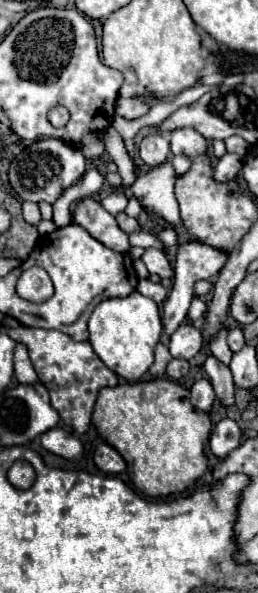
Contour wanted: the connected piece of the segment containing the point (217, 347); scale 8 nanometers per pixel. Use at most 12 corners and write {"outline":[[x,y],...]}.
{"outline":[[226,328],[210,344],[212,356],[230,364],[232,352],[226,344]]}

